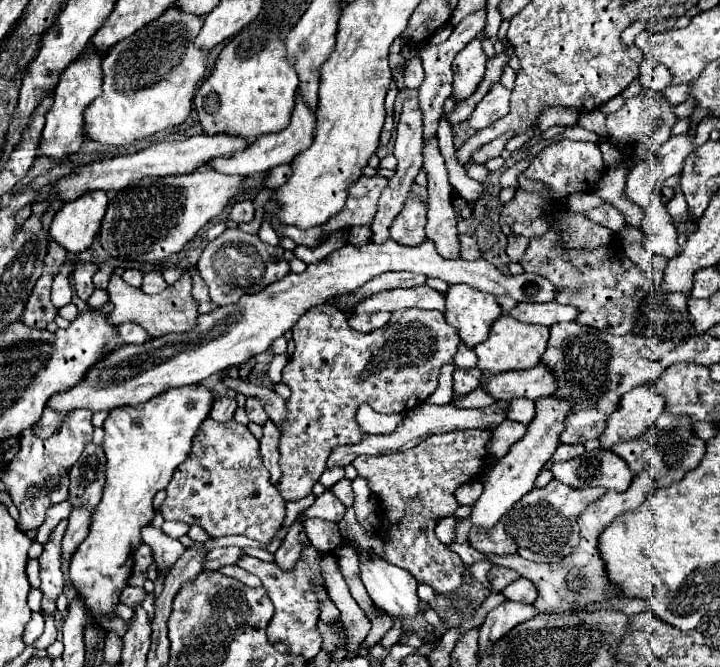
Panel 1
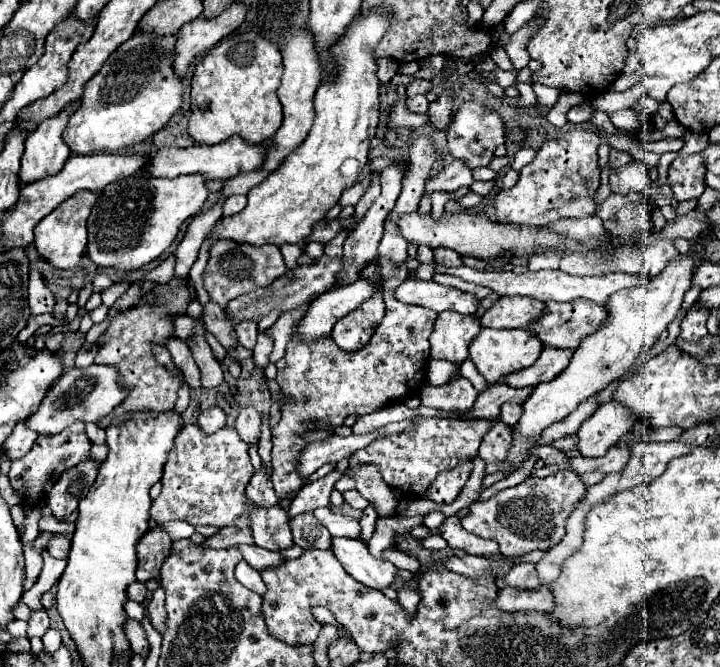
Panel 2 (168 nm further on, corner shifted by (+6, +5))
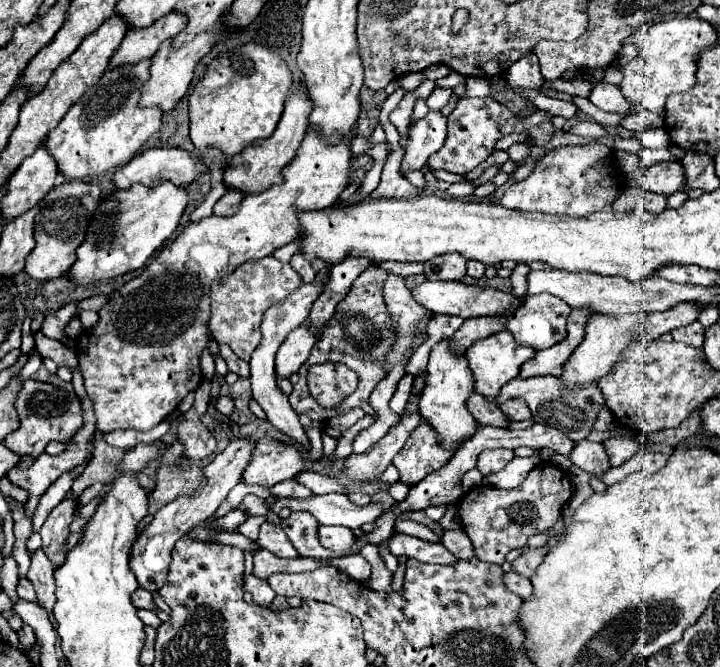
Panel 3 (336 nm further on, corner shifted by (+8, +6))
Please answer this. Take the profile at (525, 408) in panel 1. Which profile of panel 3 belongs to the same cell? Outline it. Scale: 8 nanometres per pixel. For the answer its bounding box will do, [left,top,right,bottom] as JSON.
[500,399,532,421]

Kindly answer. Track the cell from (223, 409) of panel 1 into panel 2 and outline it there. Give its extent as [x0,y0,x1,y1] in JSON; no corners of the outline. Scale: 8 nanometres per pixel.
[198,406,226,434]

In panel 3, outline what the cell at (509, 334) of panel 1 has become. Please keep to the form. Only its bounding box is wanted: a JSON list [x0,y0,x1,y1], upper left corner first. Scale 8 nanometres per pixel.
[466,331,534,399]

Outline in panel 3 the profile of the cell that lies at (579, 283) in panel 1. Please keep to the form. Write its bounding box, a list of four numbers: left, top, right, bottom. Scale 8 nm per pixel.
[508,295,570,349]

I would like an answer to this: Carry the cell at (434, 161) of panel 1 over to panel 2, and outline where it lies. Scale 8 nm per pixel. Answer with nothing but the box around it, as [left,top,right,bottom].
[434,248,462,266]

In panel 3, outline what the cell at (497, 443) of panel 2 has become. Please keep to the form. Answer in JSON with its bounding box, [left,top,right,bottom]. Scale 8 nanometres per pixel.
[476,449,514,477]

